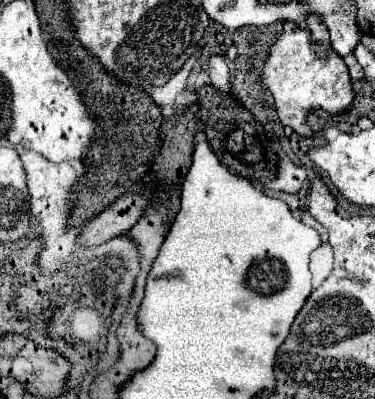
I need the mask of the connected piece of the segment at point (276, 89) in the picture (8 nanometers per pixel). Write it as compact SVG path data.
M292 21L284 23L282 35L270 47L270 55L262 69L262 81L274 97L274 107L278 109L280 121L304 137L312 135L310 127L306 125L306 115L310 109L342 113L352 105L354 97L348 67L340 55L328 53L326 59L318 59L310 47L310 31Z

